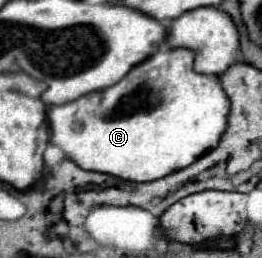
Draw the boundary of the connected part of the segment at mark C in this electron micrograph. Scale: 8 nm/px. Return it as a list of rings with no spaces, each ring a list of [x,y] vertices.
[[[163,45],[113,87],[61,107],[47,107],[49,143],[61,147],[85,171],[145,183],[179,171],[217,147],[227,127],[227,113],[229,99],[217,75],[195,73],[193,51]]]

